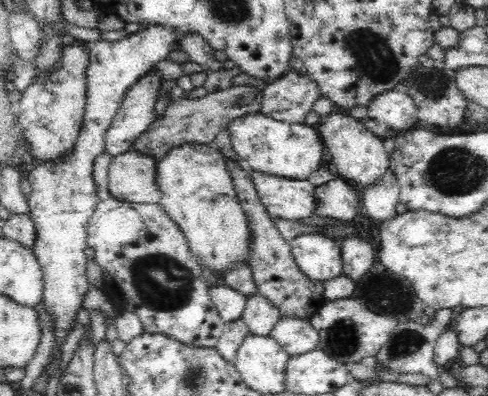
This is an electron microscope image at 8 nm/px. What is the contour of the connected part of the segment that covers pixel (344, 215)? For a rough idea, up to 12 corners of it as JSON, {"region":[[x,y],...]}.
{"region":[[343,178],[315,189],[315,214],[356,217],[357,191]]}

